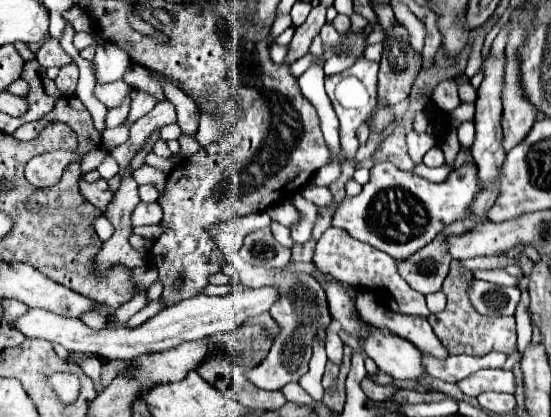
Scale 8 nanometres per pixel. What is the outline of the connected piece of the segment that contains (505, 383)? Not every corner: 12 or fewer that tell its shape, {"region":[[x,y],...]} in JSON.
{"region":[[480,370],[458,386],[468,396],[492,390],[514,394],[506,370]]}

